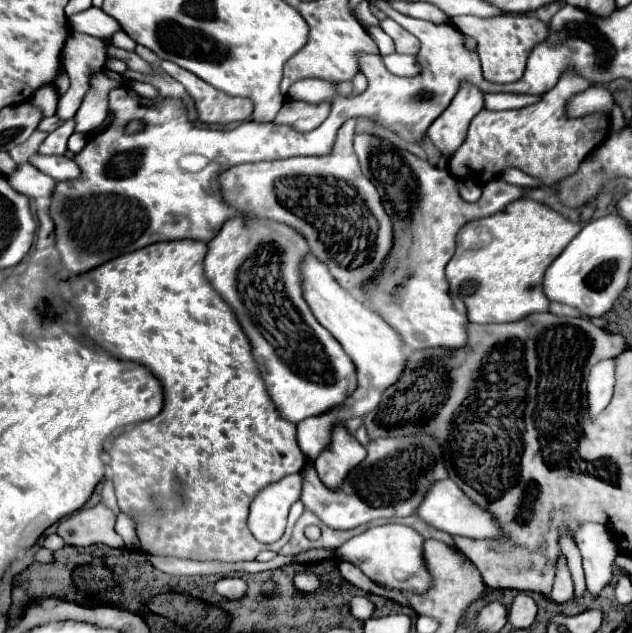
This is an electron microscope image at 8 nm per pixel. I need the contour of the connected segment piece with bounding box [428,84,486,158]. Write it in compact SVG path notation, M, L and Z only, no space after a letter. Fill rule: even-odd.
M462 84L452 104L428 128L428 138L442 156L450 158L458 150L466 138L472 118L478 114L478 110L484 108L484 94L474 84Z

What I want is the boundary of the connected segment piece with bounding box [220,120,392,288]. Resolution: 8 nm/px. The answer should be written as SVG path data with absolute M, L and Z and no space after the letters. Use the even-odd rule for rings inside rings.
M348 120L340 128L334 150L326 156L238 164L220 176L222 196L230 206L284 222L304 234L310 252L328 266L330 274L344 288L360 288L392 246L392 224L382 208L382 198L360 172L352 150L354 126L356 120Z

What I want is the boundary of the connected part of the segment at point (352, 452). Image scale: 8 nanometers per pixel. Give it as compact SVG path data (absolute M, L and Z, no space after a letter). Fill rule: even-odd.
M344 422L332 430L332 442L328 448L320 452L320 456L314 460L314 466L318 470L320 480L328 488L336 488L342 484L346 474L358 466L366 458L366 448L352 436Z

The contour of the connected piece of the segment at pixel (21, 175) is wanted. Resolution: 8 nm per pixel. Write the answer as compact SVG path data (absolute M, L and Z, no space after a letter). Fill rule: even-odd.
M30 162L18 166L6 178L8 178L8 184L16 192L20 192L28 198L50 198L54 186L56 186L54 178L48 178L44 172L36 170L36 166L32 166Z

